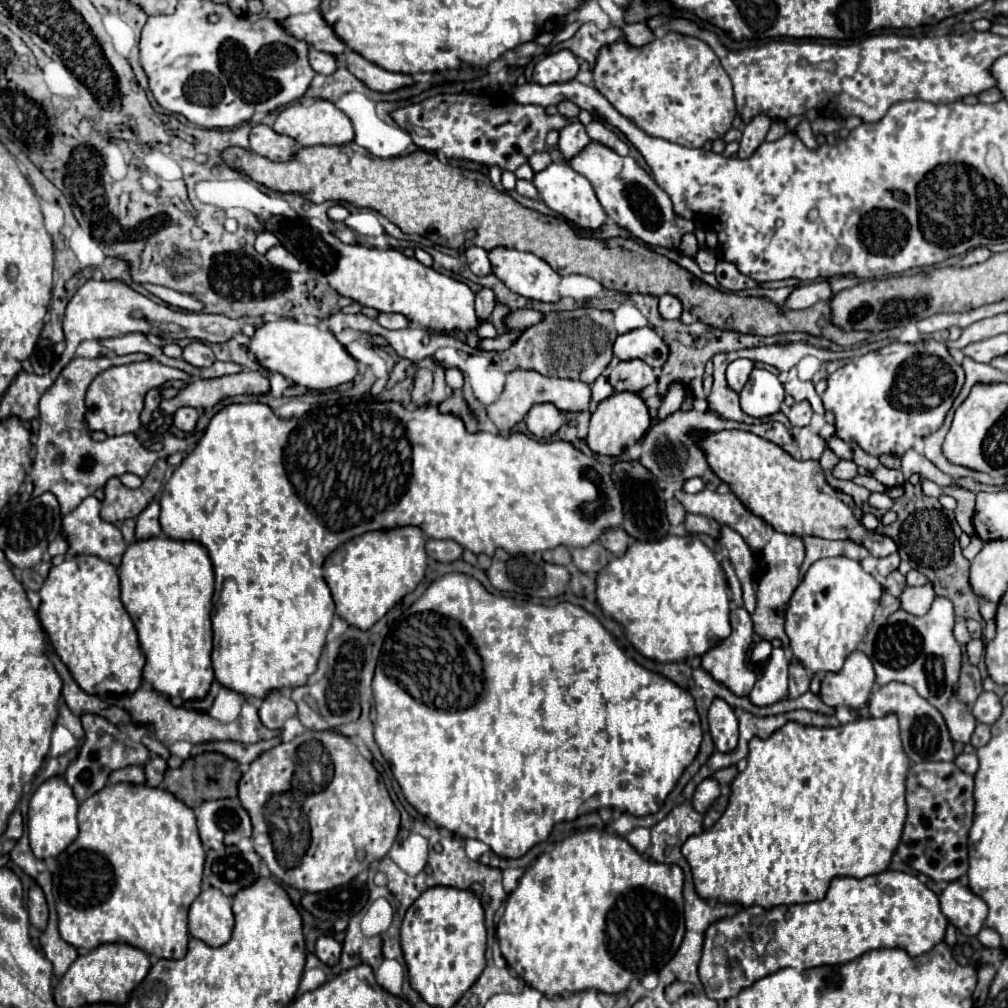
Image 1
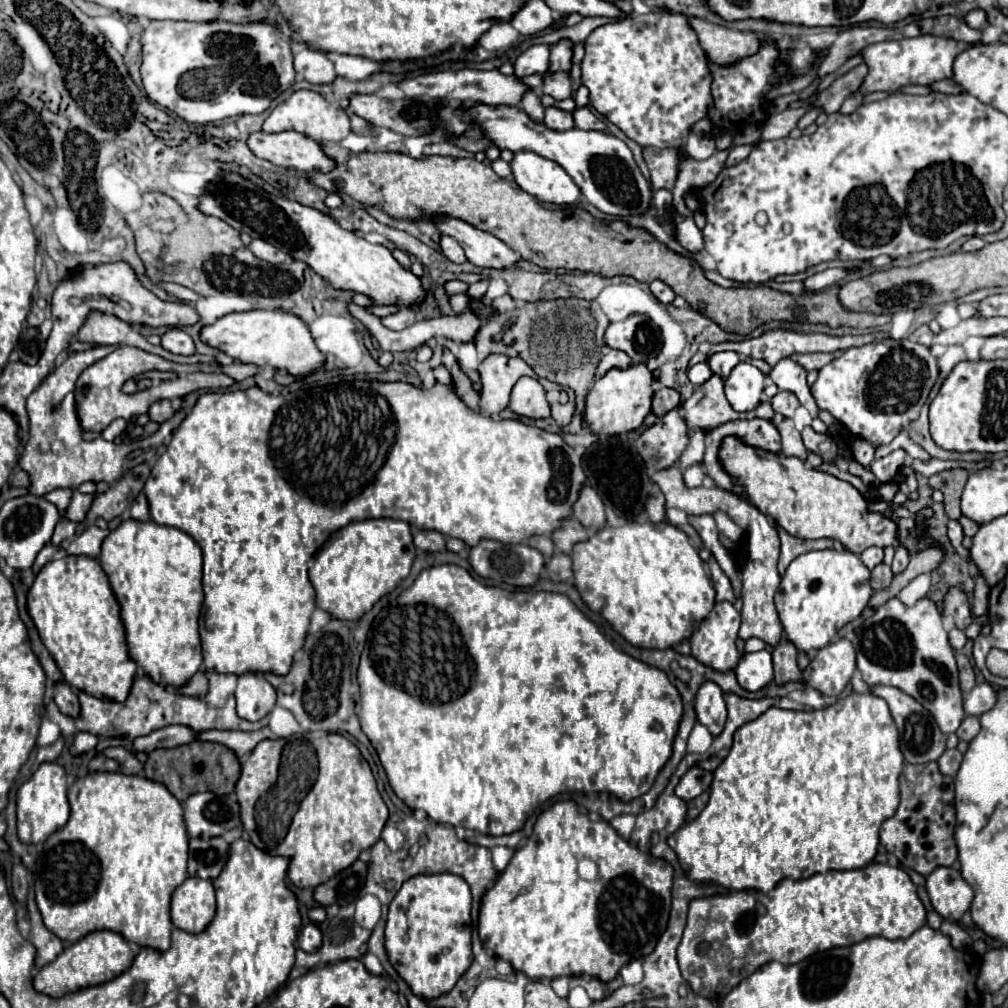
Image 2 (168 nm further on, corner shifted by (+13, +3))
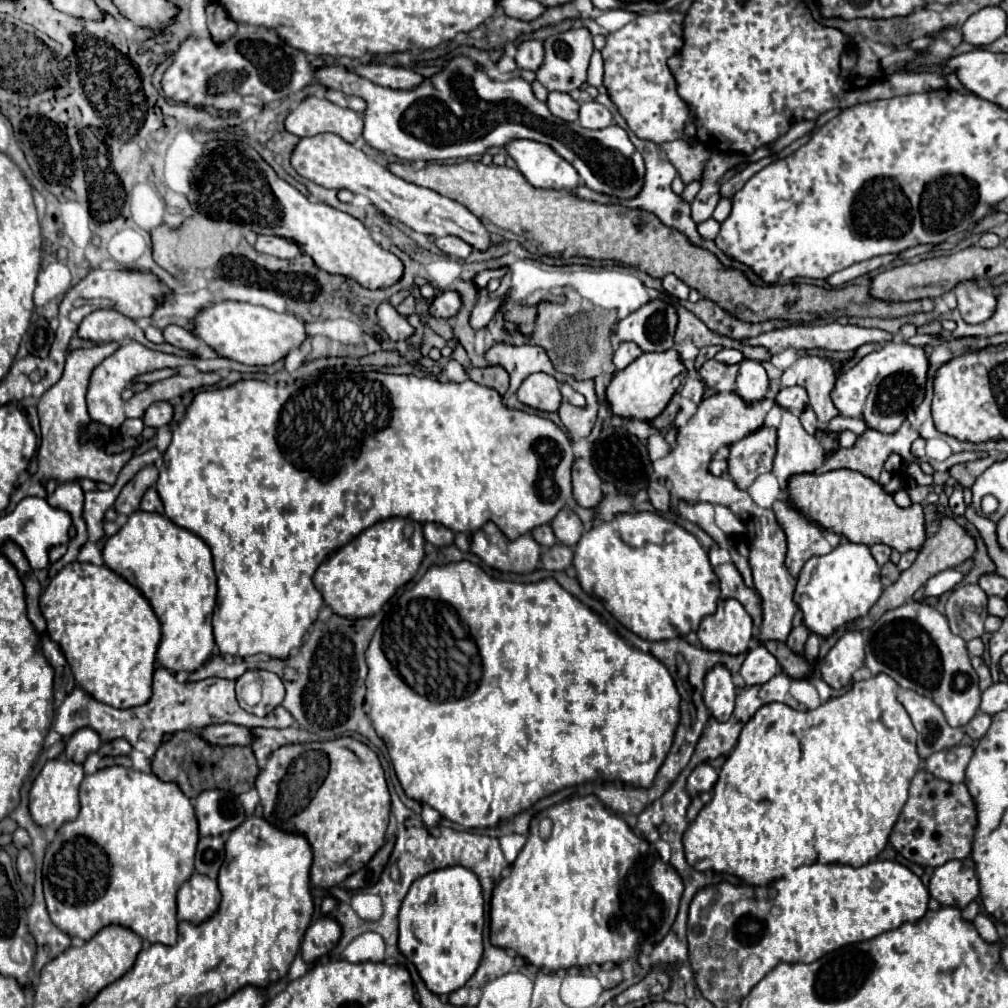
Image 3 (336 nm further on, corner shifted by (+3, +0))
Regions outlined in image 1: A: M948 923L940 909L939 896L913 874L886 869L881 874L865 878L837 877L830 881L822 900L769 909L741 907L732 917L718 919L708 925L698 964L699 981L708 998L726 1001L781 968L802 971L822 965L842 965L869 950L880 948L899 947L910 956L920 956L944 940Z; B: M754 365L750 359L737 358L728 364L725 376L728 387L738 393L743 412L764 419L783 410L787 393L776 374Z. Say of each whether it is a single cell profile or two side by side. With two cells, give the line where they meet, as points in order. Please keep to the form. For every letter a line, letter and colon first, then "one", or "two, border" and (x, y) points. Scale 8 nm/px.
A: one
B: two, border (754, 367), (749, 372), (739, 393)

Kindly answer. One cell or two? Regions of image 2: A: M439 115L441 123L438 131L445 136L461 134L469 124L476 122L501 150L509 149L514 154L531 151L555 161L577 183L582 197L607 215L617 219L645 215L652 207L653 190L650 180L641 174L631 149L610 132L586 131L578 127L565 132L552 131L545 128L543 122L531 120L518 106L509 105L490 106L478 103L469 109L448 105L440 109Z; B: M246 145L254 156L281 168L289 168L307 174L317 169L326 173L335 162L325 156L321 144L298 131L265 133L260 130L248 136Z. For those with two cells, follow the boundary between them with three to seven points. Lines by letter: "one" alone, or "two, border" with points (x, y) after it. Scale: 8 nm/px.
A: one
B: one

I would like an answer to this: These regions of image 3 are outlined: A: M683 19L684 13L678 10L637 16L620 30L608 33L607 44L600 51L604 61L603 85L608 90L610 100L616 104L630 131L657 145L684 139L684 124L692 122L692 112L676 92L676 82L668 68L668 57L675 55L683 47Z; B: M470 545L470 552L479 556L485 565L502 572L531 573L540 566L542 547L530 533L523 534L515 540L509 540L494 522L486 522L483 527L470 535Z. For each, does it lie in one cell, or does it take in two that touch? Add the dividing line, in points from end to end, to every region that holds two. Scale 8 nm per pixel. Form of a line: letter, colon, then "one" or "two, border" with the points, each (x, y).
A: one
B: one

